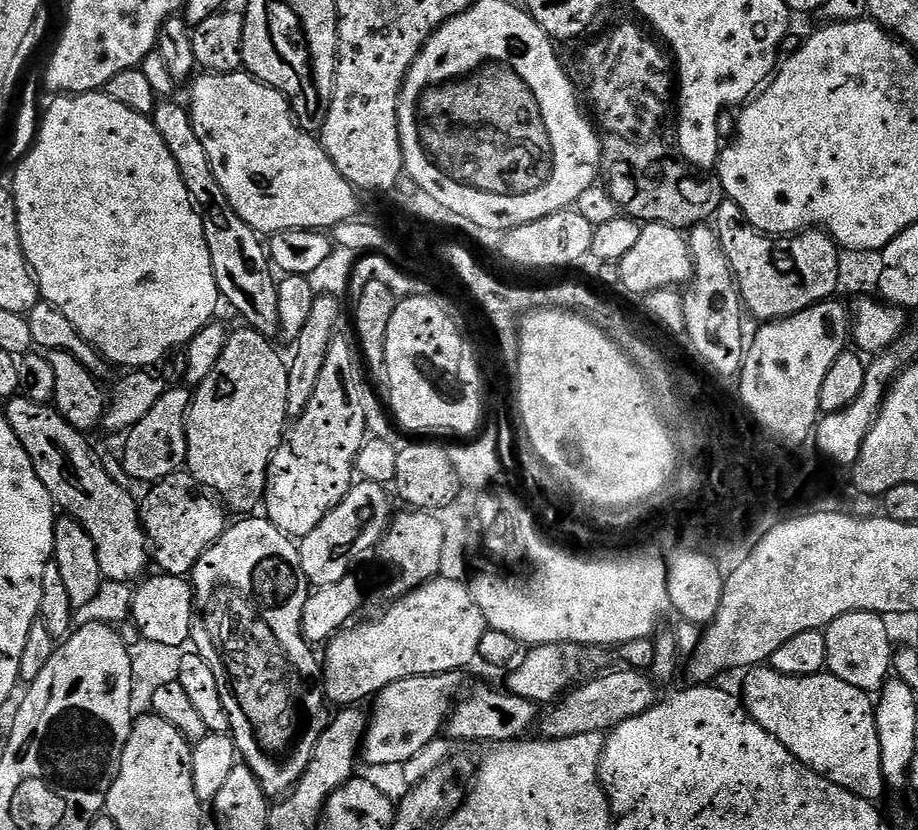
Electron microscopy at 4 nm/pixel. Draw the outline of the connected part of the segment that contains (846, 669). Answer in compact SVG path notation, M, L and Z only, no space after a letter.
M847 612L823 629L823 634L826 638L827 671L831 675L869 694L879 693L888 683L894 668L894 645L886 634L881 613Z

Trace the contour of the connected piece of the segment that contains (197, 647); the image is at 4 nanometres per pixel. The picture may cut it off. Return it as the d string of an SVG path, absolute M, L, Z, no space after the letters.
M240 518L237 524L229 523L225 527L223 534L213 542L198 558L198 562L190 573L190 583L192 585L192 635L191 643L194 651L214 670L214 679L218 682L218 694L222 694L222 706L226 706L228 715L228 727L232 741L236 743L236 751L239 759L258 778L262 790L270 798L280 798L291 792L292 787L306 774L306 766L310 766L310 758L314 754L314 746L318 746L318 738L328 728L330 723L329 701L324 695L322 680L322 664L314 653L313 645L304 639L302 634L302 610L308 601L310 585L306 574L300 565L300 549L297 541L291 536L287 536L282 530L278 530L267 518L252 520L256 518Z

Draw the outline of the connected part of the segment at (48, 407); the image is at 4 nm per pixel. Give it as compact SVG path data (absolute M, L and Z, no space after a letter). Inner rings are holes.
M17 394L7 401L6 408L8 408L6 415L10 426L14 430L14 434L18 434L18 442L22 442L38 478L42 478L42 486L46 486L46 490L52 495L53 505L57 509L63 510L73 520L78 521L90 534L98 554L101 577L104 580L117 580L123 584L139 581L145 575L144 567L150 564L150 545L148 535L144 532L144 525L140 523L137 497L132 497L100 465L95 450L84 441L87 440L85 433L66 423L51 403L39 404Z

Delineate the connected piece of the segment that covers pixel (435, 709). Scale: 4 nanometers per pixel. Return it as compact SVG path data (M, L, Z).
M443 672L437 676L415 676L394 682L377 692L372 712L368 716L368 730L362 741L362 760L376 768L391 764L403 766L430 742L445 731L460 692L460 672Z

